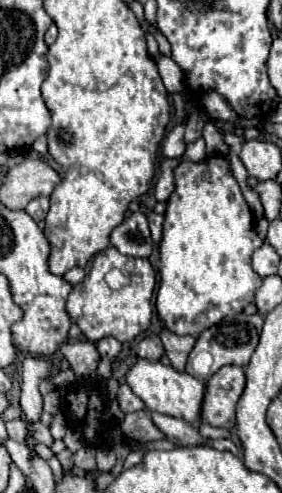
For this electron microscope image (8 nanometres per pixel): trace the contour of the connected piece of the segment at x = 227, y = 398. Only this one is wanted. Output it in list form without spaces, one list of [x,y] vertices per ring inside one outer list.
[[[223,366],[207,382],[207,394],[203,402],[201,422],[211,426],[233,426],[235,404],[245,388],[245,368]]]

